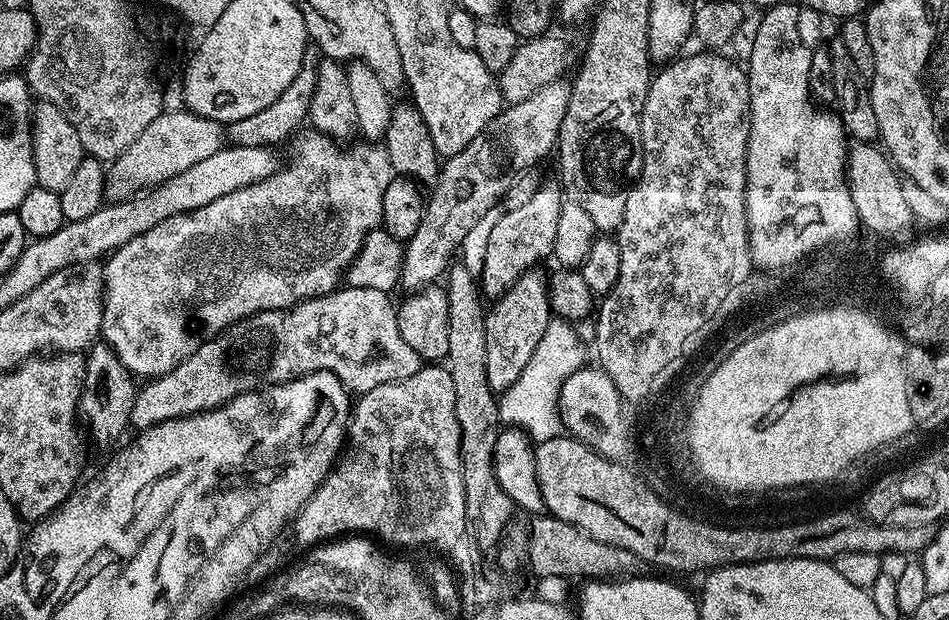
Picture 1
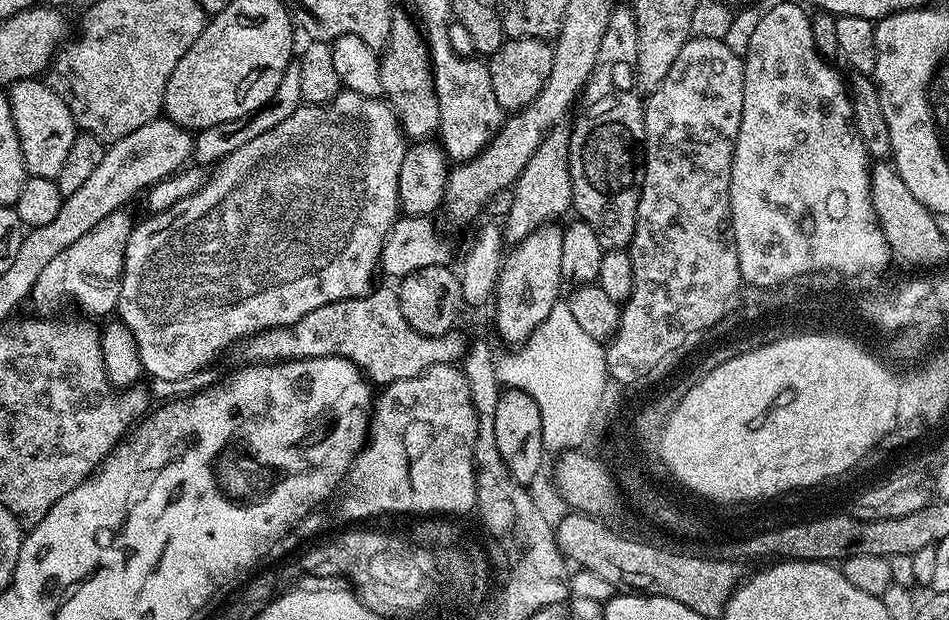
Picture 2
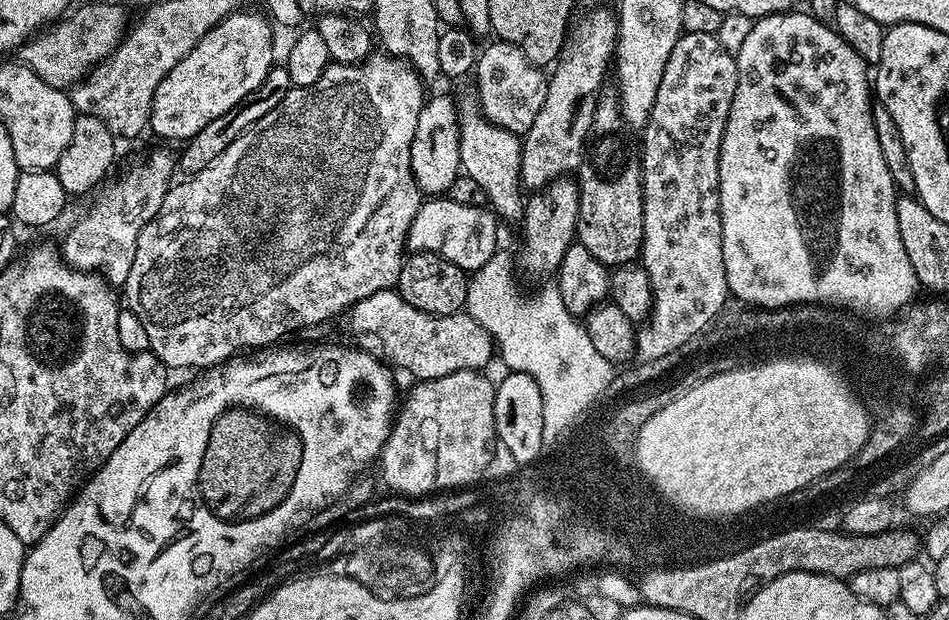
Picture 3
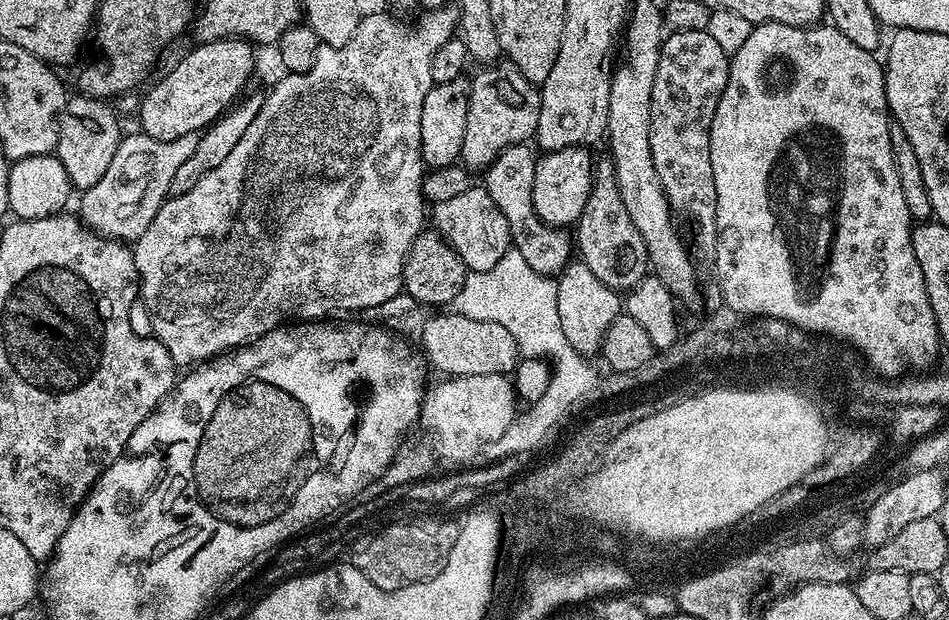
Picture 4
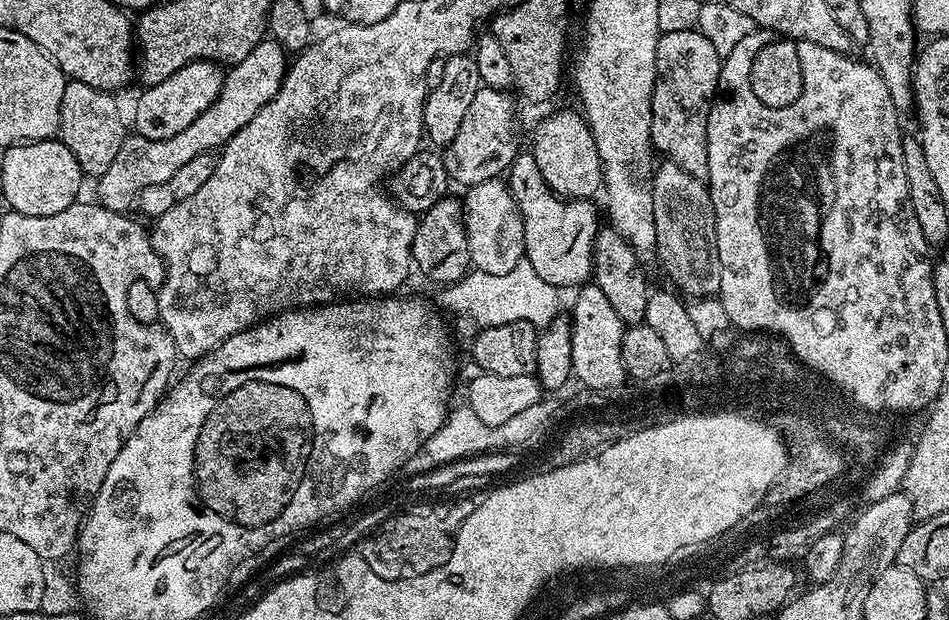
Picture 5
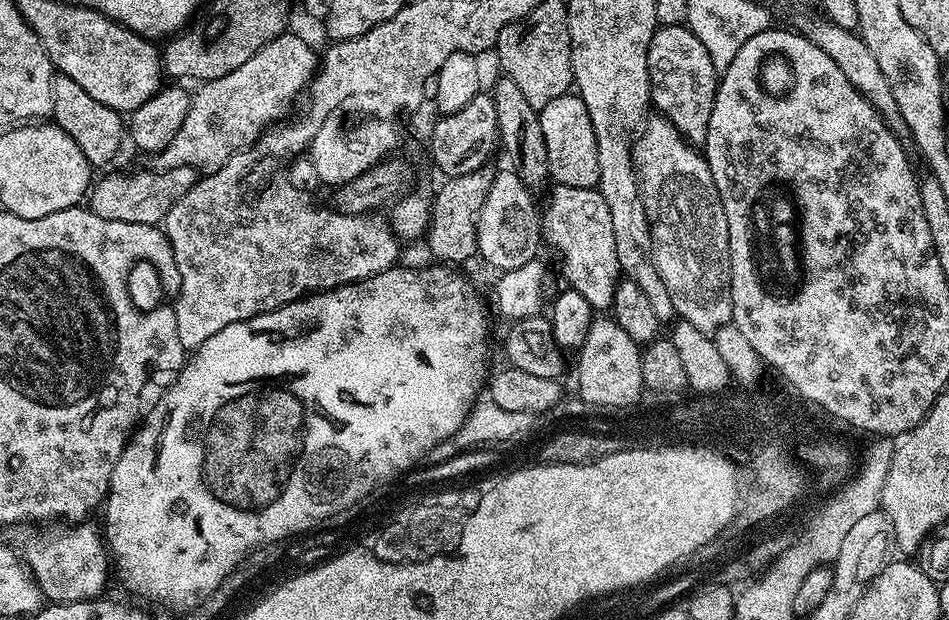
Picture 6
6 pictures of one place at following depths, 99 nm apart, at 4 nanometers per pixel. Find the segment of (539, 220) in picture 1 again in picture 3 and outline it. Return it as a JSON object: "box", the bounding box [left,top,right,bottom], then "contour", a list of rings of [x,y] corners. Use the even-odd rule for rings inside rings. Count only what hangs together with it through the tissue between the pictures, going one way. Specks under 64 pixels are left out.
{"box":[520,8,620,190],"contour":[[[596,8],[593,12],[586,13],[580,21],[578,20],[575,21],[574,27],[571,29],[570,39],[567,41],[564,51],[560,53],[551,69],[553,72],[550,72],[548,76],[546,102],[542,106],[542,110],[538,110],[538,118],[534,118],[534,126],[530,126],[530,130],[523,133],[522,136],[520,182],[528,190],[542,189],[550,182],[575,173],[581,167],[582,161],[580,159],[583,156],[585,159],[586,145],[594,132],[592,123],[596,113],[596,104],[605,91],[604,75],[607,72],[609,75],[610,65],[616,55],[616,37],[620,35],[620,26],[617,13],[613,9],[611,12],[608,8]]]}

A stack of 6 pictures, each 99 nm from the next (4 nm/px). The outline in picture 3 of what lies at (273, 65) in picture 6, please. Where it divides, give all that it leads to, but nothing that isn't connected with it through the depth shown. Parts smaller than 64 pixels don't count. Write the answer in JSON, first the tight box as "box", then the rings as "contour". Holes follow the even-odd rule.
{"box":[62,148,178,286],"contour":[[[160,148],[148,156],[133,172],[116,180],[96,201],[88,213],[81,215],[67,229],[62,247],[64,262],[79,272],[102,274],[113,286],[122,286],[128,281],[130,266],[134,266],[134,250],[138,246],[138,234],[158,214],[165,194],[173,183],[172,171],[178,168],[178,160],[166,149]]]}

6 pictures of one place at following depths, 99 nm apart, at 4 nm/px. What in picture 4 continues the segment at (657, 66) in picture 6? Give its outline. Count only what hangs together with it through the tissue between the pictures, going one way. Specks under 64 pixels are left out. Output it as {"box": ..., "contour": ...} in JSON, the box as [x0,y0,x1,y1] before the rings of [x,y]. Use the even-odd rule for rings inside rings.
{"box":[650,30,729,246],"contour":[[[706,30],[669,31],[660,45],[650,102],[650,154],[654,158],[658,182],[664,187],[668,207],[676,214],[685,212],[692,219],[701,242],[708,246],[716,242],[716,191],[714,170],[710,166],[710,130],[714,110],[718,110],[718,102],[726,90],[729,63],[729,53],[724,52]]]}

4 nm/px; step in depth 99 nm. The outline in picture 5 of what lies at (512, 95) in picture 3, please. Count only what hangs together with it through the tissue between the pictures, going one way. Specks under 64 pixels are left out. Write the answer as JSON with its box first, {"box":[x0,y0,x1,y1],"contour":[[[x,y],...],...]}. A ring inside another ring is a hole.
{"box":[442,87,518,186],"contour":[[[481,87],[474,94],[474,102],[470,102],[470,110],[466,110],[466,118],[462,118],[462,126],[458,126],[458,134],[443,149],[442,157],[448,171],[449,181],[456,180],[463,186],[481,184],[487,180],[503,177],[512,166],[512,160],[518,151],[516,145],[516,112],[512,109],[512,100],[507,91],[498,88]]]}

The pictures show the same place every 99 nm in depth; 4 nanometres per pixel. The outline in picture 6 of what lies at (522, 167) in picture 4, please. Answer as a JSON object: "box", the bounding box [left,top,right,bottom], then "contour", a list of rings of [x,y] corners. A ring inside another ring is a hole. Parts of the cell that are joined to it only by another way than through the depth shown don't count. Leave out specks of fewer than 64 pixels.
{"box":[540,183,621,310],"contour":[[[553,183],[552,193],[548,196],[548,205],[543,205],[540,215],[540,234],[545,245],[548,244],[560,255],[560,272],[564,275],[564,284],[578,290],[593,310],[611,309],[614,290],[621,275],[618,262],[618,250],[614,246],[614,226],[610,226],[610,209],[606,207],[606,198],[602,198],[599,187],[579,188]]]}

